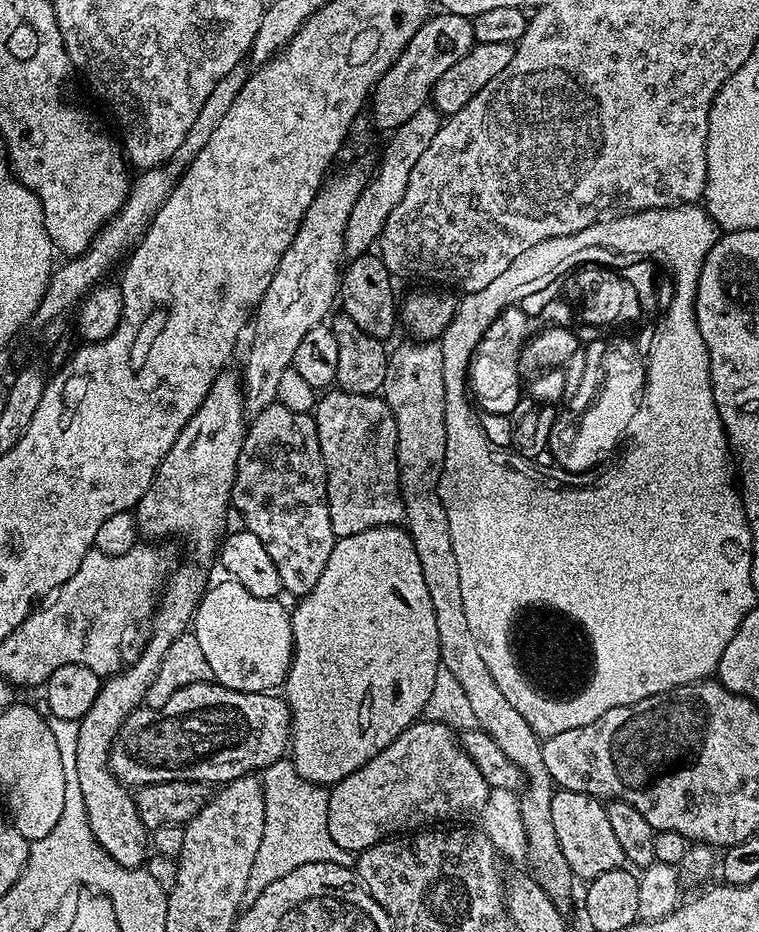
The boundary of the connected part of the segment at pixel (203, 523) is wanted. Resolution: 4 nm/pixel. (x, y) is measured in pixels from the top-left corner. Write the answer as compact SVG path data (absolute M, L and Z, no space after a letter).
M225 370L210 386L190 422L186 422L178 438L174 438L174 446L170 446L170 450L160 459L159 472L134 509L141 537L152 542L168 540L171 536L176 540L184 540L197 565L184 564L173 576L171 573L167 577L162 595L150 616L152 633L140 657L128 669L125 667L119 674L109 676L101 683L94 706L90 706L88 713L79 721L77 770L82 798L86 802L86 814L90 818L90 830L100 843L100 849L110 854L114 862L127 868L139 868L145 863L150 852L150 830L142 818L138 818L135 795L112 772L112 743L116 741L116 735L128 715L144 704L146 690L150 690L150 682L154 682L158 666L162 666L162 658L166 658L166 650L170 650L170 642L189 631L195 621L200 599L210 587L208 572L204 567L211 560L213 563L229 527L232 487L245 431L242 380L237 373L235 376L231 370Z

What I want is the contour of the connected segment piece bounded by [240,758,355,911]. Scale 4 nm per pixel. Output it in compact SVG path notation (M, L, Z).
M282 759L264 769L261 775L266 821L263 823L262 841L255 865L250 868L250 882L240 903L241 911L254 906L258 895L266 886L285 877L298 866L326 862L352 868L355 855L334 842L329 830L328 792L319 784L302 779L293 761Z

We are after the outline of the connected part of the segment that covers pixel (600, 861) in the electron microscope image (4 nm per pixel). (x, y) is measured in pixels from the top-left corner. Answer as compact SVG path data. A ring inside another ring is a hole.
M557 791L552 798L552 817L554 818L554 834L558 834L558 842L562 846L562 854L566 854L566 862L570 862L573 877L591 882L598 874L606 874L615 868L625 867L622 846L618 846L618 837L610 827L610 818L606 818L606 807L597 797L587 796L585 792Z

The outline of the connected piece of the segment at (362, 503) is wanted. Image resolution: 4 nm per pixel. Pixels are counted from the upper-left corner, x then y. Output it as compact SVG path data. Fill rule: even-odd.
M328 390L317 399L314 415L328 475L330 526L336 537L399 525L404 520L404 503L400 497L400 475L396 465L396 419L387 402L379 395L363 396Z

